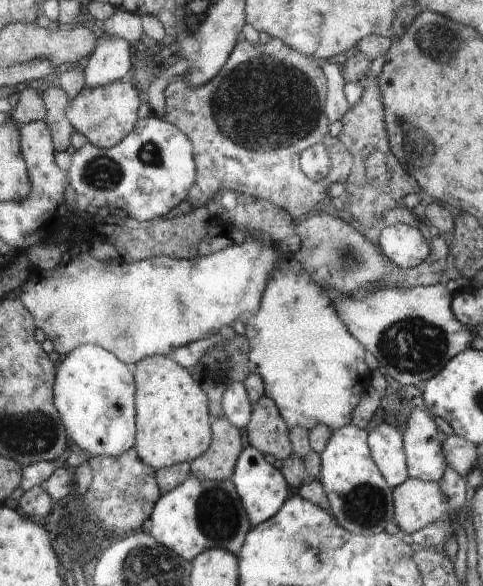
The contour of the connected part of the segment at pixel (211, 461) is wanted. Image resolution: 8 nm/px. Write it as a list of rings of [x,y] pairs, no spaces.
[[[224,414],[212,417],[212,444],[191,462],[190,474],[202,481],[231,480],[240,450],[240,429]]]

